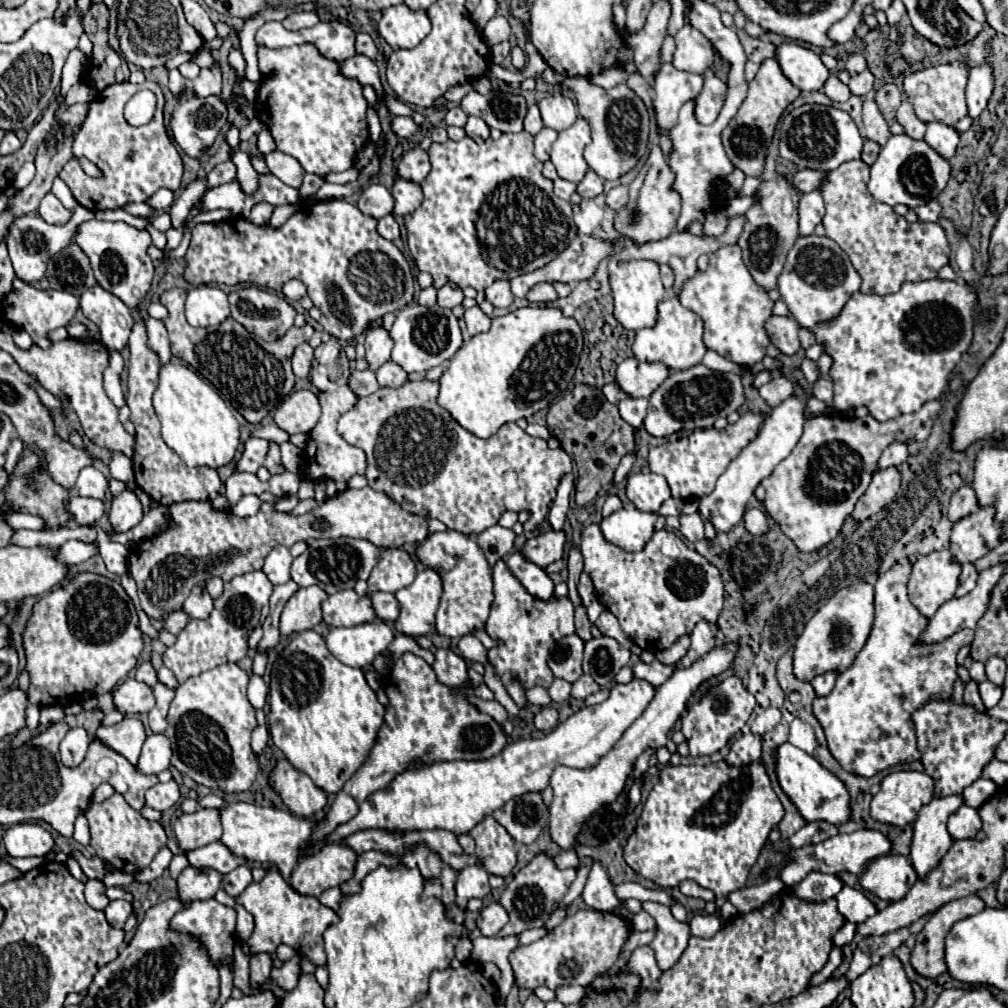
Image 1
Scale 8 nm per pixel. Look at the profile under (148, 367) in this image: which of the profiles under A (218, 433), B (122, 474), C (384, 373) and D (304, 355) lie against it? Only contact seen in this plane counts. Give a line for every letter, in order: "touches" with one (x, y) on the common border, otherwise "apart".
A: touches (161, 432)
B: touches (132, 468)
C: apart
D: apart

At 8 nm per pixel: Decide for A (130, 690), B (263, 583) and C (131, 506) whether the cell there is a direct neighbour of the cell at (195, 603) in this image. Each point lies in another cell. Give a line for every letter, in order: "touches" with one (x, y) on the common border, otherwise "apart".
A: apart
B: touches (209, 614)
C: apart

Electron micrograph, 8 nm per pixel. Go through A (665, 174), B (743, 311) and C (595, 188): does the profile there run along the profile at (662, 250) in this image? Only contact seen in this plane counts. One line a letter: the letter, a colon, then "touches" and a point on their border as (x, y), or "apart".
A: touches (648, 241)
B: touches (686, 281)
C: apart

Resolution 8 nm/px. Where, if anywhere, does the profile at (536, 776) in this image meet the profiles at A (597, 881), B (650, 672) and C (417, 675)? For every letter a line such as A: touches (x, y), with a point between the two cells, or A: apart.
A: apart
B: touches (645, 680)
C: touches (364, 800)

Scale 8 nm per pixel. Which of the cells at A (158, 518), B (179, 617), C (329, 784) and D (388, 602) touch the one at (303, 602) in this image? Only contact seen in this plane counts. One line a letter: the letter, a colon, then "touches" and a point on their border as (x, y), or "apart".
A: apart
B: apart
C: touches (303, 630)
D: apart

